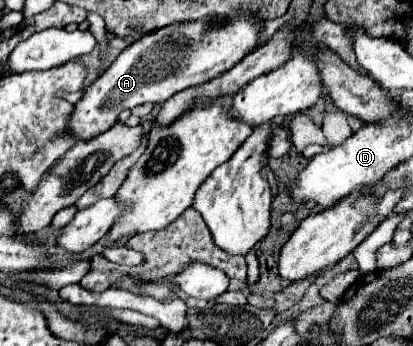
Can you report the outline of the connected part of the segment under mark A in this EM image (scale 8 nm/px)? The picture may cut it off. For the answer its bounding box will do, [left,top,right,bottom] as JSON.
[66,18,258,140]

